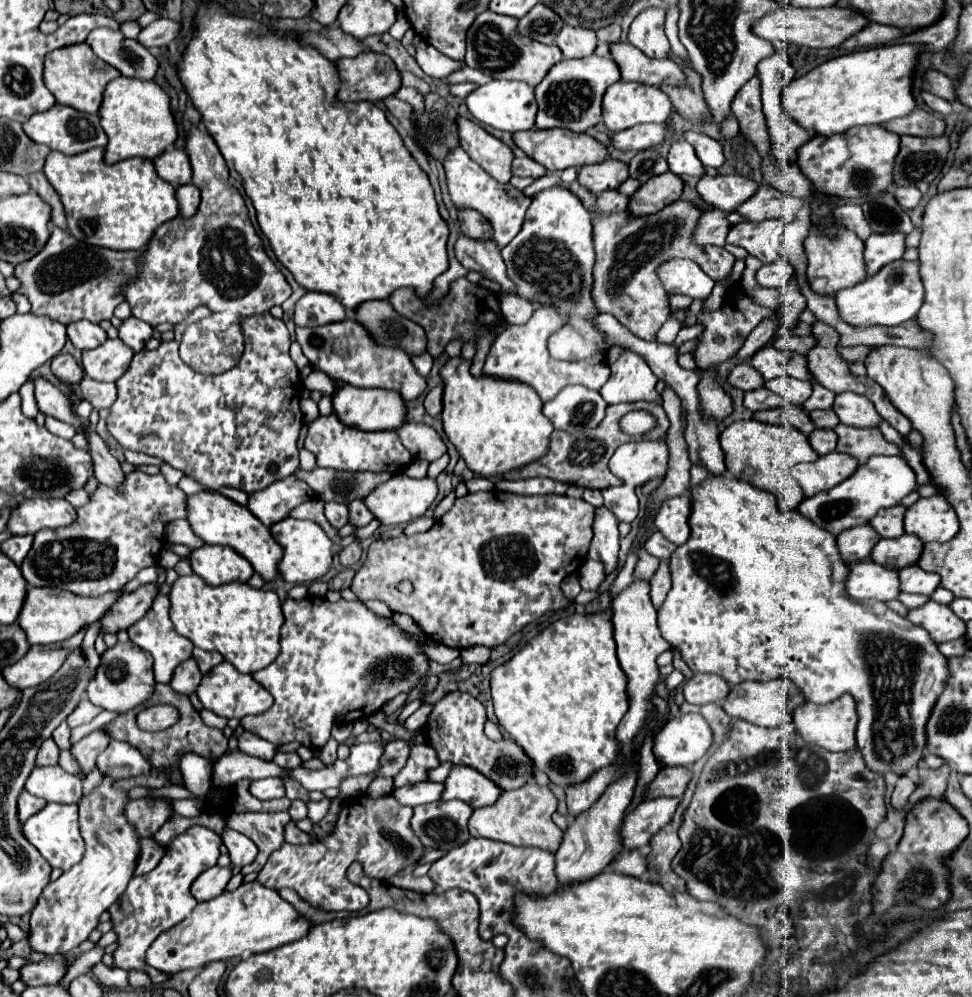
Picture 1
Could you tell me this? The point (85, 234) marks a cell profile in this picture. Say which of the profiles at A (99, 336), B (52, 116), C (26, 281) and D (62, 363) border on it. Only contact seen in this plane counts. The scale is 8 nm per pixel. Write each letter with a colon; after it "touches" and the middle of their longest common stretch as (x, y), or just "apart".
A: apart
B: touches (76, 153)
C: touches (100, 246)
D: apart

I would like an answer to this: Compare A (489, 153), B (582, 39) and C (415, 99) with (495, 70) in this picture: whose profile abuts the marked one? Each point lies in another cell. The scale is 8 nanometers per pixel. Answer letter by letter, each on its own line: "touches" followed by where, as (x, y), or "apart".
A: apart
B: touches (560, 50)
C: apart

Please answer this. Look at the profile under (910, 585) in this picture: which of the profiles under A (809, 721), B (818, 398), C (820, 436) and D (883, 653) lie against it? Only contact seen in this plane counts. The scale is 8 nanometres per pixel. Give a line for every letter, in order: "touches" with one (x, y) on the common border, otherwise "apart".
A: apart
B: apart
C: apart
D: apart

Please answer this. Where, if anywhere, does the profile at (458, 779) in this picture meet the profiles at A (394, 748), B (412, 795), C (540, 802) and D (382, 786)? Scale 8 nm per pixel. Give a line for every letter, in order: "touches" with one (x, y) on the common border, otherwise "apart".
A: apart
B: touches (443, 791)
C: touches (490, 804)
D: apart

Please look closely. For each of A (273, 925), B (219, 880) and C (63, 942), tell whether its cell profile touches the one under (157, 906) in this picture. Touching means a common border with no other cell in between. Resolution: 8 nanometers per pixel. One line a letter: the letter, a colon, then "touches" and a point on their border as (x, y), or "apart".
A: touches (159, 936)
B: touches (195, 880)
C: touches (121, 894)

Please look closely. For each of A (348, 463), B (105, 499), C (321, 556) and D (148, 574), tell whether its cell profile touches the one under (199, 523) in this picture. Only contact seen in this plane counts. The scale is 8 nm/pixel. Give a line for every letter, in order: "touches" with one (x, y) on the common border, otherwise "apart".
A: apart
B: touches (187, 507)
C: touches (283, 550)
D: apart

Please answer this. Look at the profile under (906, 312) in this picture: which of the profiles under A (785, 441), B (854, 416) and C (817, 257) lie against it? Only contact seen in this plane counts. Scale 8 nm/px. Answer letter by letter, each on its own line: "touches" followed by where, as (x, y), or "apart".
A: apart
B: apart
C: touches (851, 286)

